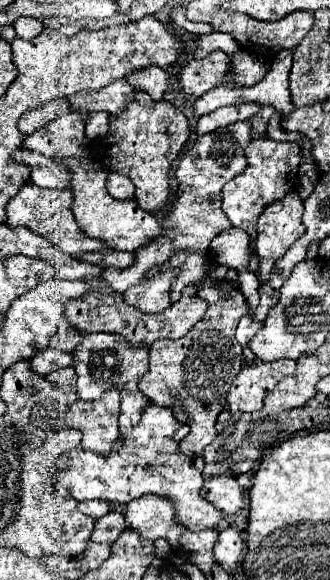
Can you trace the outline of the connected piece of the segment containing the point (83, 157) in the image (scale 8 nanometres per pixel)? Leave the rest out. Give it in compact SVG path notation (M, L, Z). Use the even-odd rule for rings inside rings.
M68 112L68 114L52 120L50 124L46 124L38 132L26 136L22 142L22 148L50 156L70 172L70 190L74 194L72 212L74 212L74 218L80 224L80 228L84 228L84 232L90 238L96 238L114 250L134 252L136 248L148 244L152 238L156 238L156 234L162 230L162 222L156 220L150 212L144 212L136 204L136 200L116 200L108 194L108 190L106 190L108 170L102 168L104 166L102 154L86 138L84 126L86 126L84 120L80 120L80 116L76 116L76 112Z

